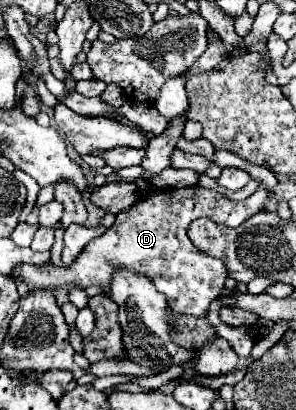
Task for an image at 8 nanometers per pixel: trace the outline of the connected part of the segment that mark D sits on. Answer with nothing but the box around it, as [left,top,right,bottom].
[16,185,270,317]

